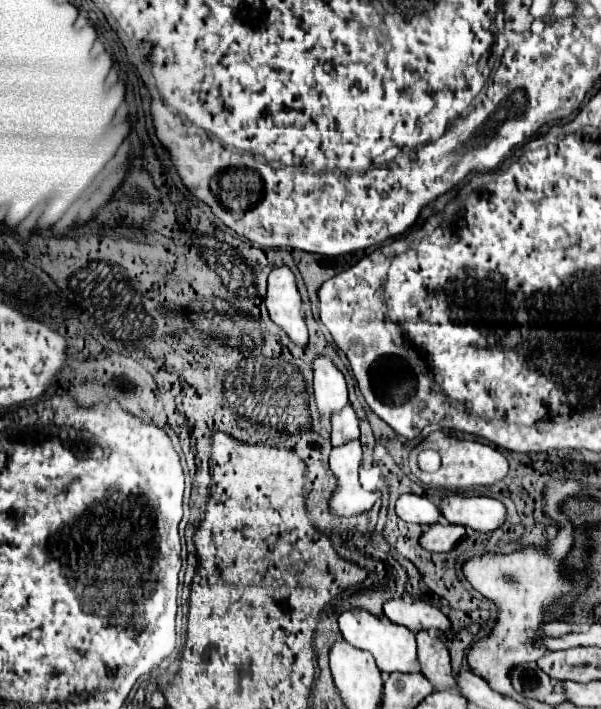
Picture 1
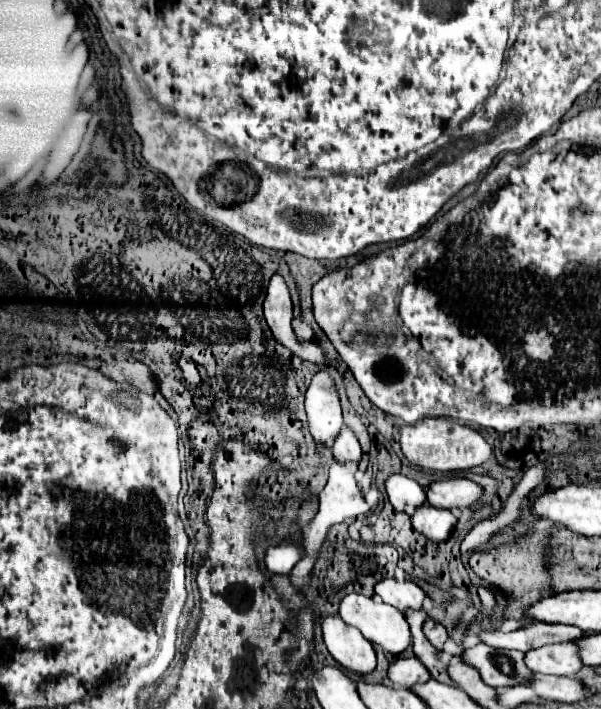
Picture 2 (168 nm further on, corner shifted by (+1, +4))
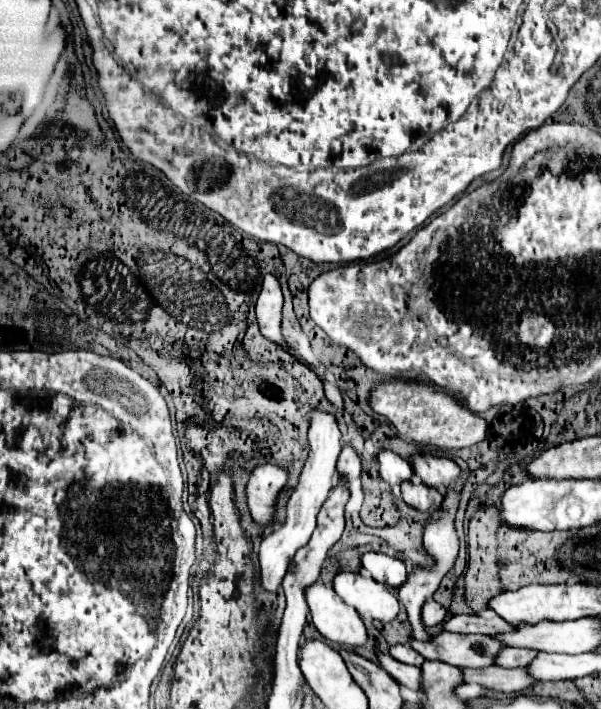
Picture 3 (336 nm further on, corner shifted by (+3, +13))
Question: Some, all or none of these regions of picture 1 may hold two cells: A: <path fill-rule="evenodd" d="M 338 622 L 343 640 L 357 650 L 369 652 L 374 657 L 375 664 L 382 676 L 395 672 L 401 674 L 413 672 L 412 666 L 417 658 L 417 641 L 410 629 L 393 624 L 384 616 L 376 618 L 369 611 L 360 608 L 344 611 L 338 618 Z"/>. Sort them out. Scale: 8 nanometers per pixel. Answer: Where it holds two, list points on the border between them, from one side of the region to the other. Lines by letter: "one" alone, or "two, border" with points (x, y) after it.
A: one

